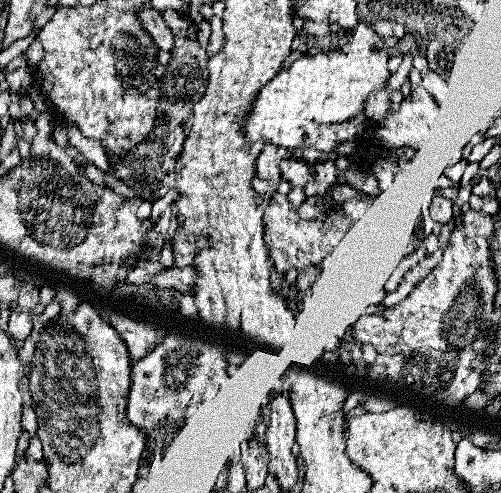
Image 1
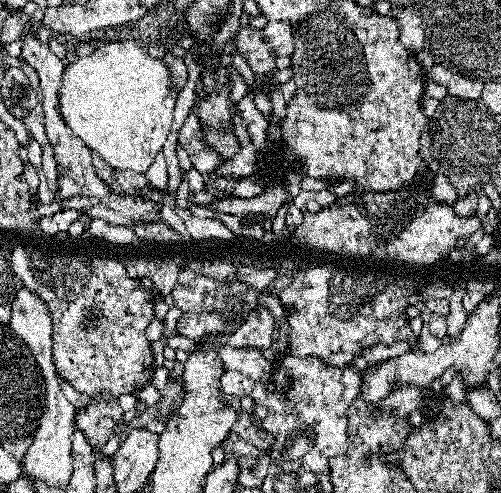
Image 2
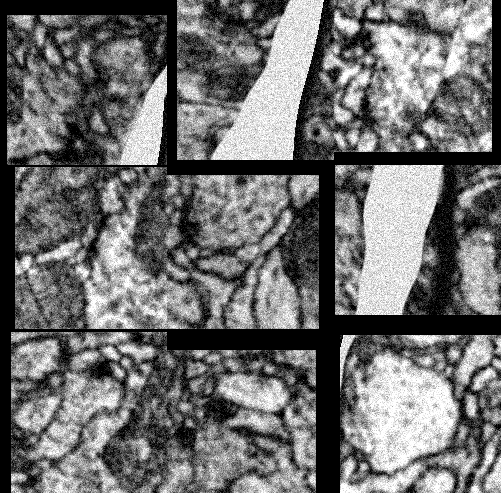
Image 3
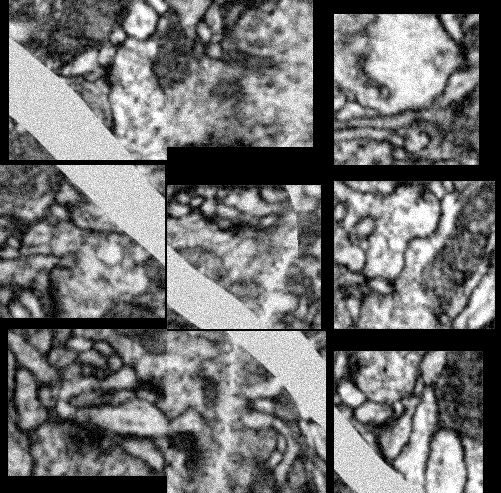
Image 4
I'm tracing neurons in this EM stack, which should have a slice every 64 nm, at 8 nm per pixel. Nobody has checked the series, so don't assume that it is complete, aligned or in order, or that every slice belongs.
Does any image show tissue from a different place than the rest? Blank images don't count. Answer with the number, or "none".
none

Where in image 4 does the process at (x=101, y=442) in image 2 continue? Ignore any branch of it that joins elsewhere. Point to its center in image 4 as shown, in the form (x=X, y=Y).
(x=371, y=413)

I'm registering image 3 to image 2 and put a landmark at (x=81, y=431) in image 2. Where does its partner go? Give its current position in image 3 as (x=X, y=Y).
(x=246, y=278)

